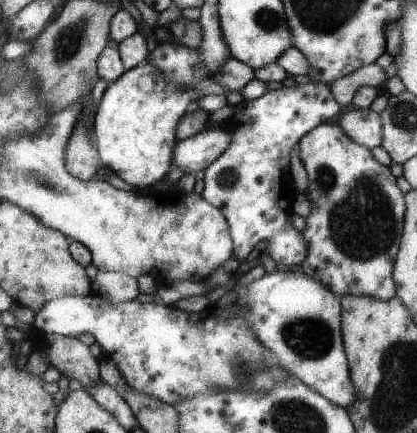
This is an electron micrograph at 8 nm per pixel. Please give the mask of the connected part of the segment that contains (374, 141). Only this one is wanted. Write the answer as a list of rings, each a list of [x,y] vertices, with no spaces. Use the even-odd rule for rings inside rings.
[[[369,108],[350,110],[335,122],[359,145],[371,149],[381,143],[380,115]]]

